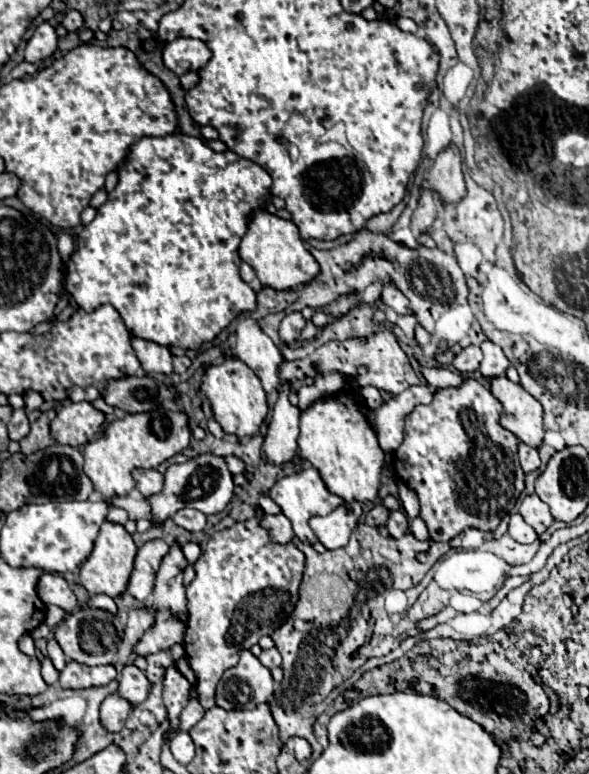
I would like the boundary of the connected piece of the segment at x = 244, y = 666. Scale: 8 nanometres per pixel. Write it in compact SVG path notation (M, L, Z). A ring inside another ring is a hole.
M242 651L240 663L224 671L216 687L216 705L226 711L254 709L272 697L270 671L250 653Z

